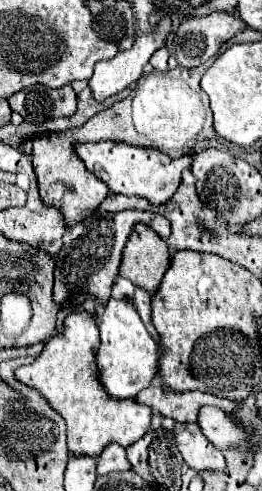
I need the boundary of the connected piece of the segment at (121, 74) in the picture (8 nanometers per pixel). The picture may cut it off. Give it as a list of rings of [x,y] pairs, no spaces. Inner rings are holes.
[[[165,17],[165,19],[161,19],[157,31],[137,37],[137,39],[133,41],[133,45],[131,45],[127,51],[119,51],[113,59],[97,61],[97,63],[95,63],[93,77],[89,79],[89,89],[91,89],[93,97],[95,97],[95,101],[103,101],[103,99],[107,99],[107,97],[111,97],[111,95],[115,95],[115,93],[127,89],[131,83],[135,83],[135,81],[141,77],[141,73],[143,73],[143,65],[149,61],[149,57],[151,57],[159,47],[165,45],[165,39],[167,39],[169,33],[171,33],[171,21]]]

